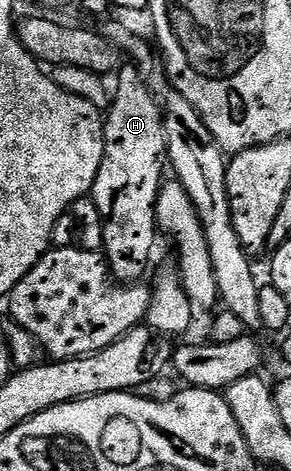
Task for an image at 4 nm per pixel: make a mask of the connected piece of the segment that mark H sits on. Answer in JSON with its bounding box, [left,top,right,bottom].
[91,70,166,284]

